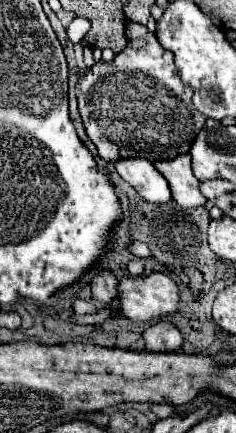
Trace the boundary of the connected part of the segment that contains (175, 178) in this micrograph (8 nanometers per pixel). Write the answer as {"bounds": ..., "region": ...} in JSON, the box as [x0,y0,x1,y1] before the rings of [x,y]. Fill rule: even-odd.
{"bounds":[153,154,207,208],"region":[[[183,154],[173,160],[153,162],[153,166],[165,176],[169,182],[173,200],[181,208],[197,208],[207,202],[207,198],[199,190],[199,180],[191,172],[191,156]]]}

